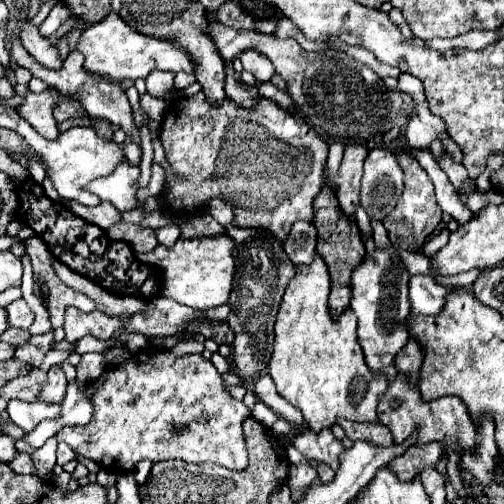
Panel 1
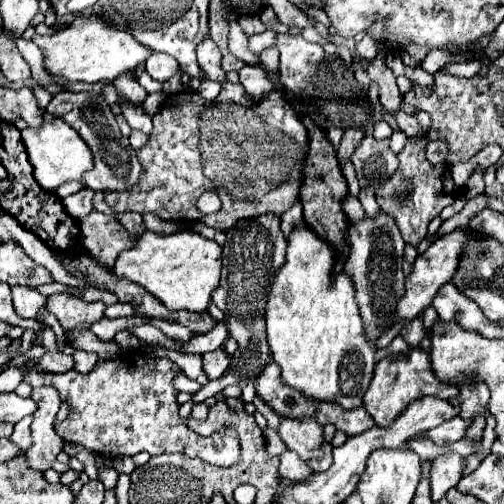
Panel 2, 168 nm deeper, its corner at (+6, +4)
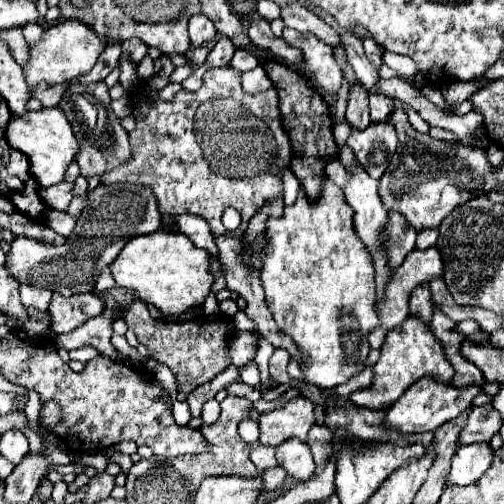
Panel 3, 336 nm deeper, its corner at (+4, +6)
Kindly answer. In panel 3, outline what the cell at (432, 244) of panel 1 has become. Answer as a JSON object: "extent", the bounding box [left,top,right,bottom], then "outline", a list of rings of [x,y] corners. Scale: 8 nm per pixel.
{"extent":[387,214,415,268],"outline":[[[389,214],[387,222],[387,246],[391,246],[391,266],[399,268],[409,252],[415,250],[415,230],[403,222],[401,214]]]}

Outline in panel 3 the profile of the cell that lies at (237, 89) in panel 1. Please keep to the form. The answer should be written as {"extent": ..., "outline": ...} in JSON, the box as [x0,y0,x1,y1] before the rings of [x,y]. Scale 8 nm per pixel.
{"extent":[189,14,217,48],"outline":[[[197,14],[189,20],[189,38],[191,38],[191,44],[195,48],[201,48],[207,42],[211,42],[215,38],[215,34],[217,34],[217,30],[207,16]]]}

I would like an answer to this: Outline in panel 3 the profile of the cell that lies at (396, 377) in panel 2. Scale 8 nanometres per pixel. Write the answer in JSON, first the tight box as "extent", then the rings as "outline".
{"extent":[349,318,455,410],"outline":[[[409,318],[407,322],[403,322],[403,326],[397,326],[395,330],[391,330],[391,334],[387,334],[381,346],[381,358],[373,366],[371,386],[349,394],[349,398],[353,404],[369,410],[387,410],[419,378],[433,376],[439,382],[449,384],[453,380],[453,374],[455,370],[451,370],[451,364],[443,358],[443,348],[439,346],[439,342],[435,342],[429,326],[417,318]]]}

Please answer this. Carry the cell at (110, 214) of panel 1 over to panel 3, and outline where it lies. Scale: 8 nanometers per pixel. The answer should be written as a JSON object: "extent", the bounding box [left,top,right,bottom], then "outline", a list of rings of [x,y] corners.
{"extent":[41,180,73,212],"outline":[[[63,180],[51,188],[43,188],[41,194],[43,194],[43,200],[47,202],[47,206],[51,206],[53,210],[65,212],[73,200],[73,184]]]}

